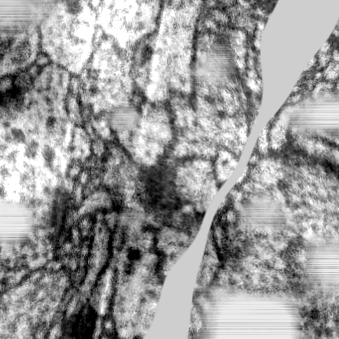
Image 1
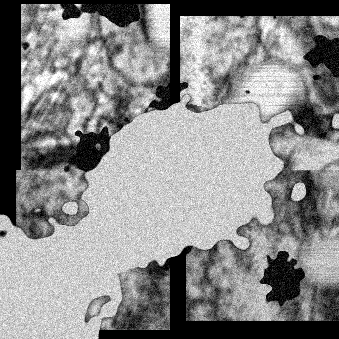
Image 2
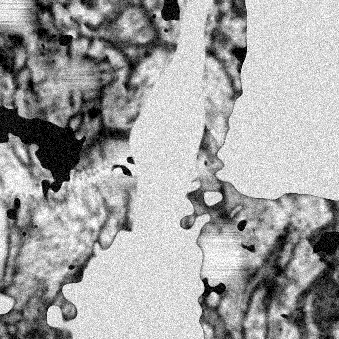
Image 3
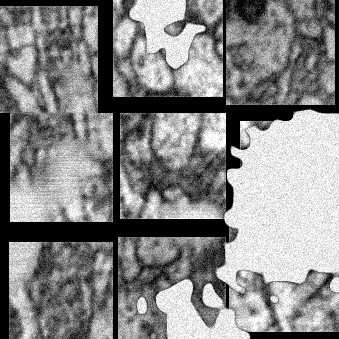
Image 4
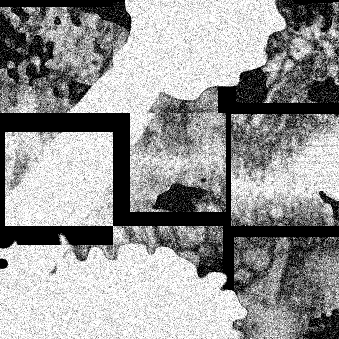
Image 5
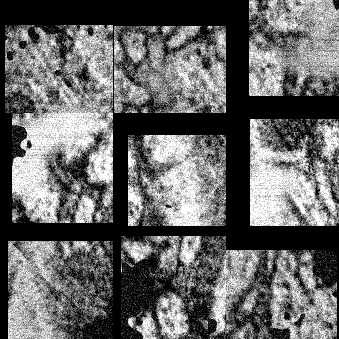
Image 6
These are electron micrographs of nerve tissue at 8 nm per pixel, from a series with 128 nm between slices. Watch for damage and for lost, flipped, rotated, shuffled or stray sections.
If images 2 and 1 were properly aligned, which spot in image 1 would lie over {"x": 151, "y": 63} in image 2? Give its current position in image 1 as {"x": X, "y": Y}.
{"x": 156, "y": 48}

